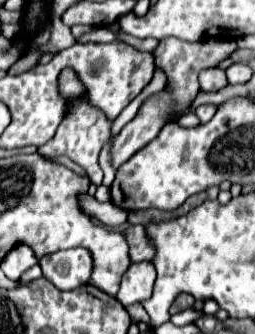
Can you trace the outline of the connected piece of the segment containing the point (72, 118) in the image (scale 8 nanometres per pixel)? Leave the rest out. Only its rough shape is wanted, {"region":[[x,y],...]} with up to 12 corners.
{"region":[[71,68],[59,74],[67,112],[39,154],[69,156],[99,186],[113,120],[87,104]]}

